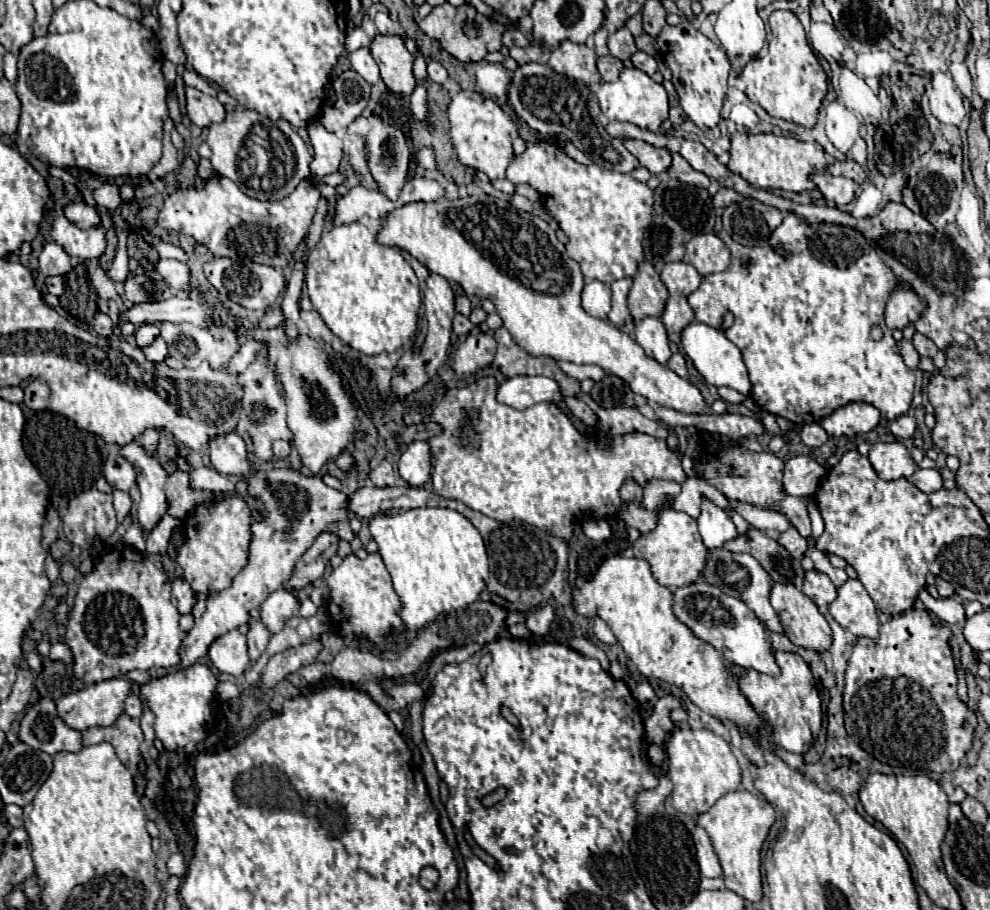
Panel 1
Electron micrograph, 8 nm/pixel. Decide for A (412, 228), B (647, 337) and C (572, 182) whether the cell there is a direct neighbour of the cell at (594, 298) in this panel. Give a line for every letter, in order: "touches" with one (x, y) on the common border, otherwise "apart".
A: touches (583, 307)
B: apart
C: touches (598, 280)

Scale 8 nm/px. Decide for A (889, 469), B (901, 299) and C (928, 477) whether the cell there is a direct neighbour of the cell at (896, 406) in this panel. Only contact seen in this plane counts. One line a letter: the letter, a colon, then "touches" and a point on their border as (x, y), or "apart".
A: apart
B: touches (885, 307)
C: apart

